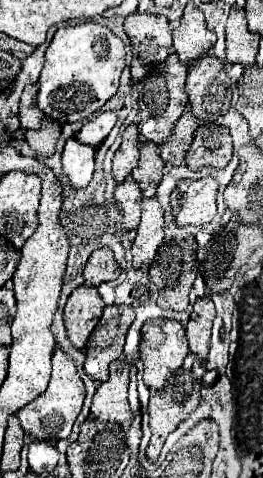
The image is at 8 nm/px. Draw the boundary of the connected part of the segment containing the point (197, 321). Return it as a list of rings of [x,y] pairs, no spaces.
[[[202,298],[194,304],[190,322],[186,326],[190,352],[200,360],[200,364],[204,364],[210,350],[210,328],[212,328],[214,316],[216,316],[216,310],[214,310],[212,300]]]

